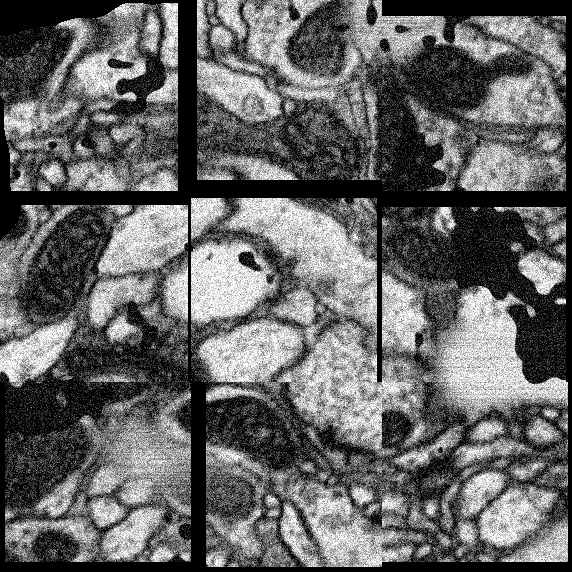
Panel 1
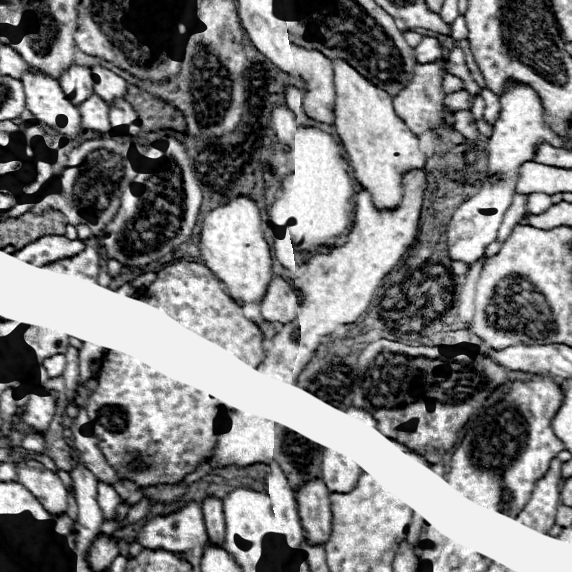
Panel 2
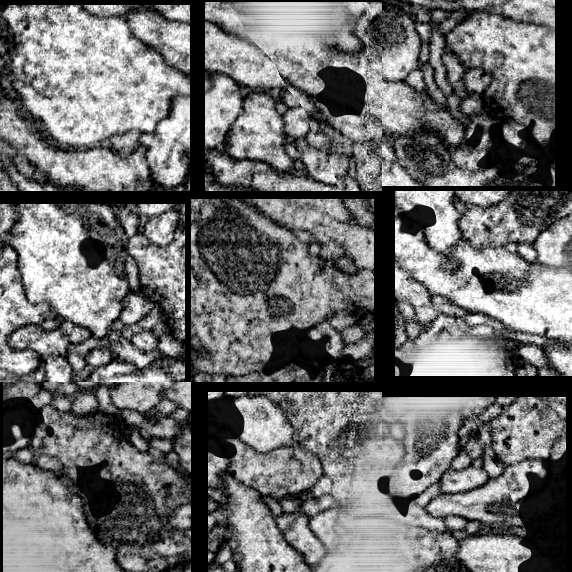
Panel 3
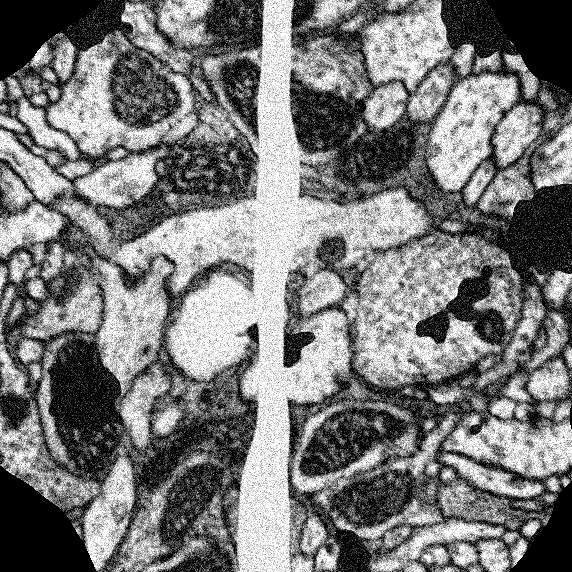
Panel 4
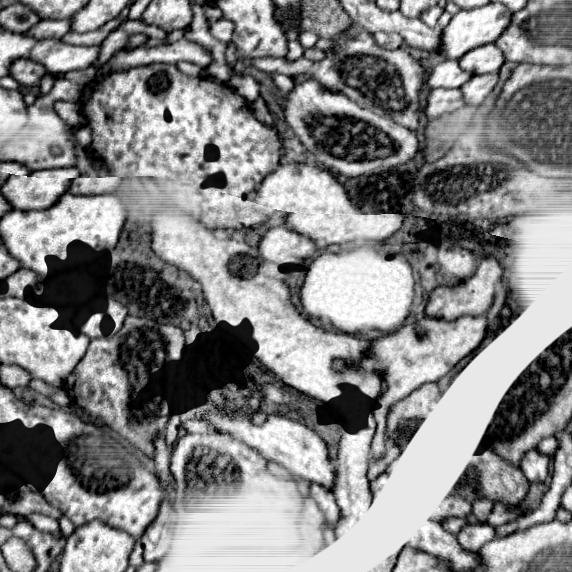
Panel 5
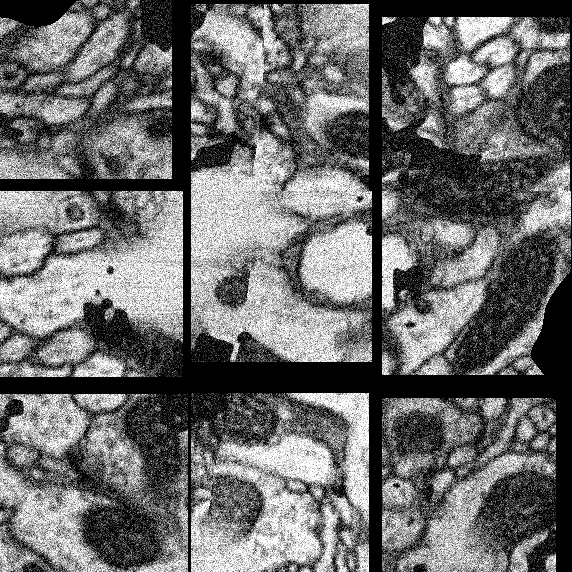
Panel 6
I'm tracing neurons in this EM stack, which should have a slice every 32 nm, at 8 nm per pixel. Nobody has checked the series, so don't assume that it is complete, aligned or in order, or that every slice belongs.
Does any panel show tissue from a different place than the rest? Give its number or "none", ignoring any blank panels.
3

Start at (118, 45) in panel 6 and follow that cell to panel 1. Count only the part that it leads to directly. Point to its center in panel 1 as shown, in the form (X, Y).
(476, 492)

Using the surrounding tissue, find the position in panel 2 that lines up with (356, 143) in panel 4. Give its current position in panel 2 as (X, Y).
(353, 387)

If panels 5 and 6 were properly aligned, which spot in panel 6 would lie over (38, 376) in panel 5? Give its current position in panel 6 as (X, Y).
(44, 454)

